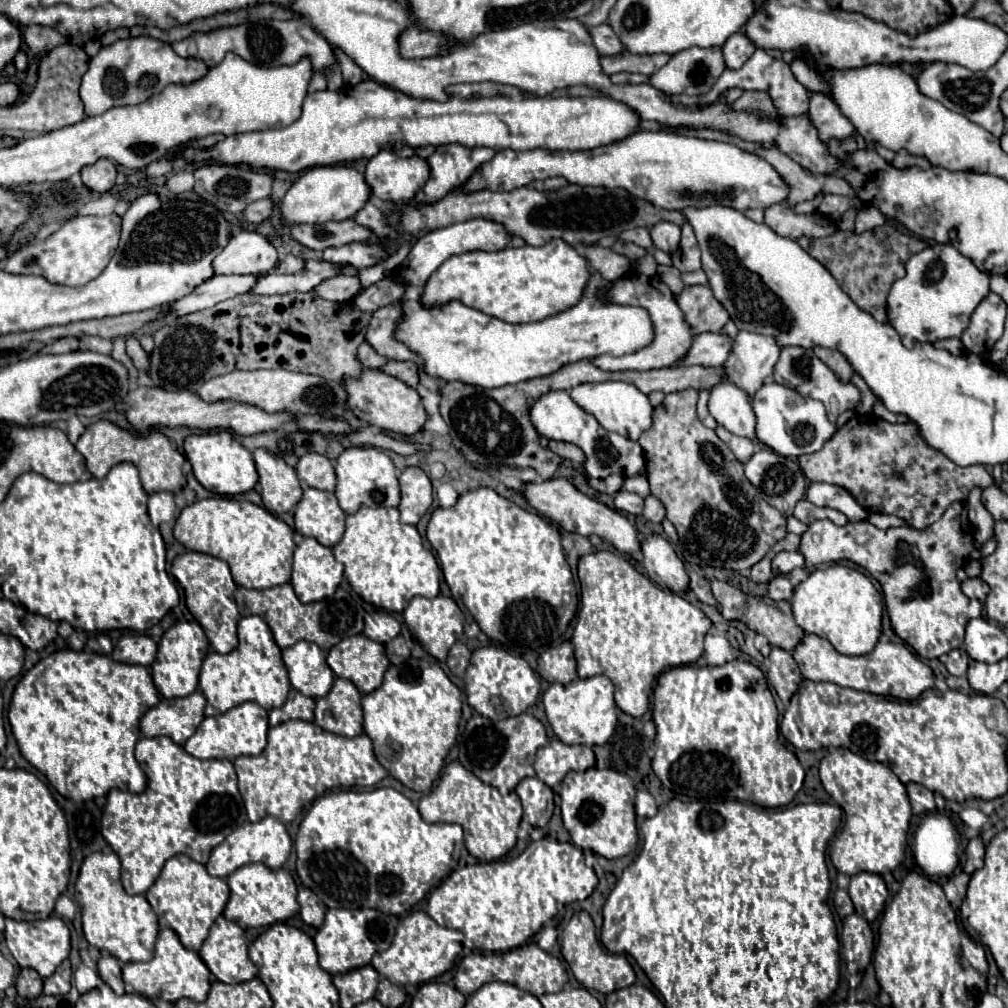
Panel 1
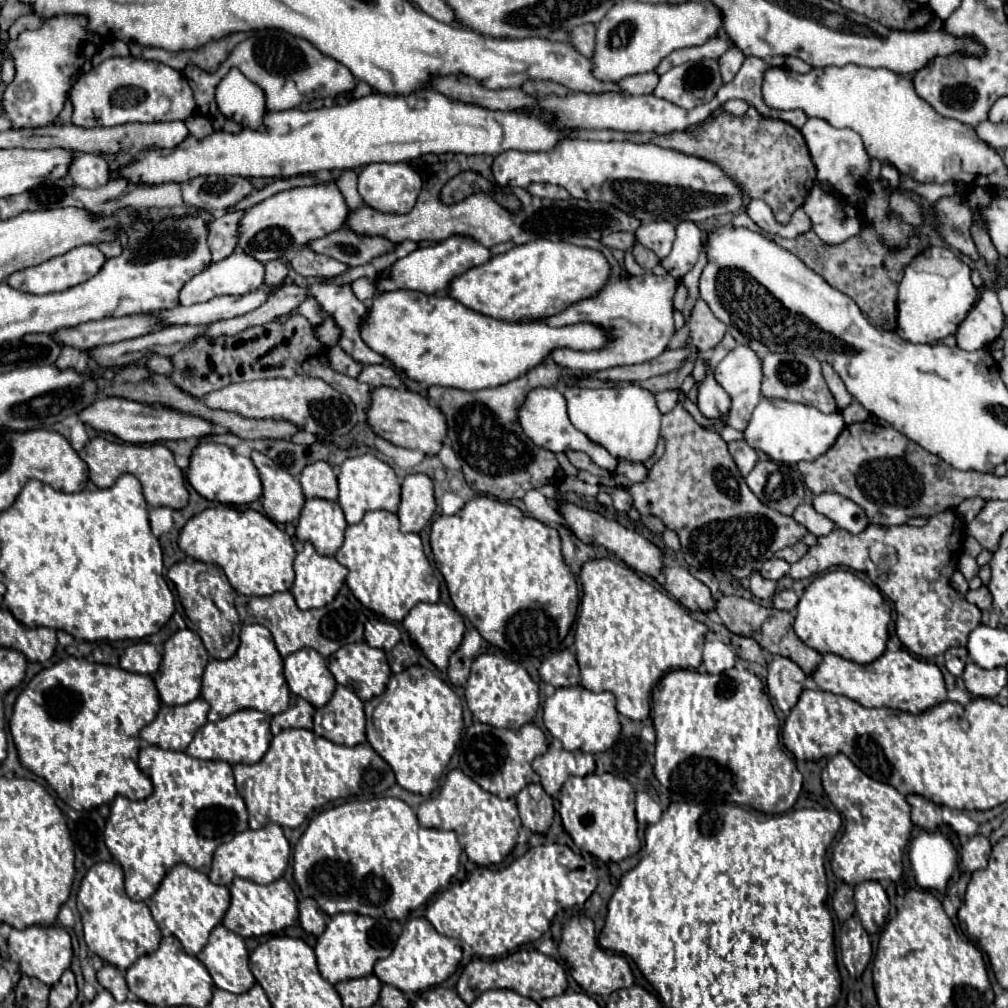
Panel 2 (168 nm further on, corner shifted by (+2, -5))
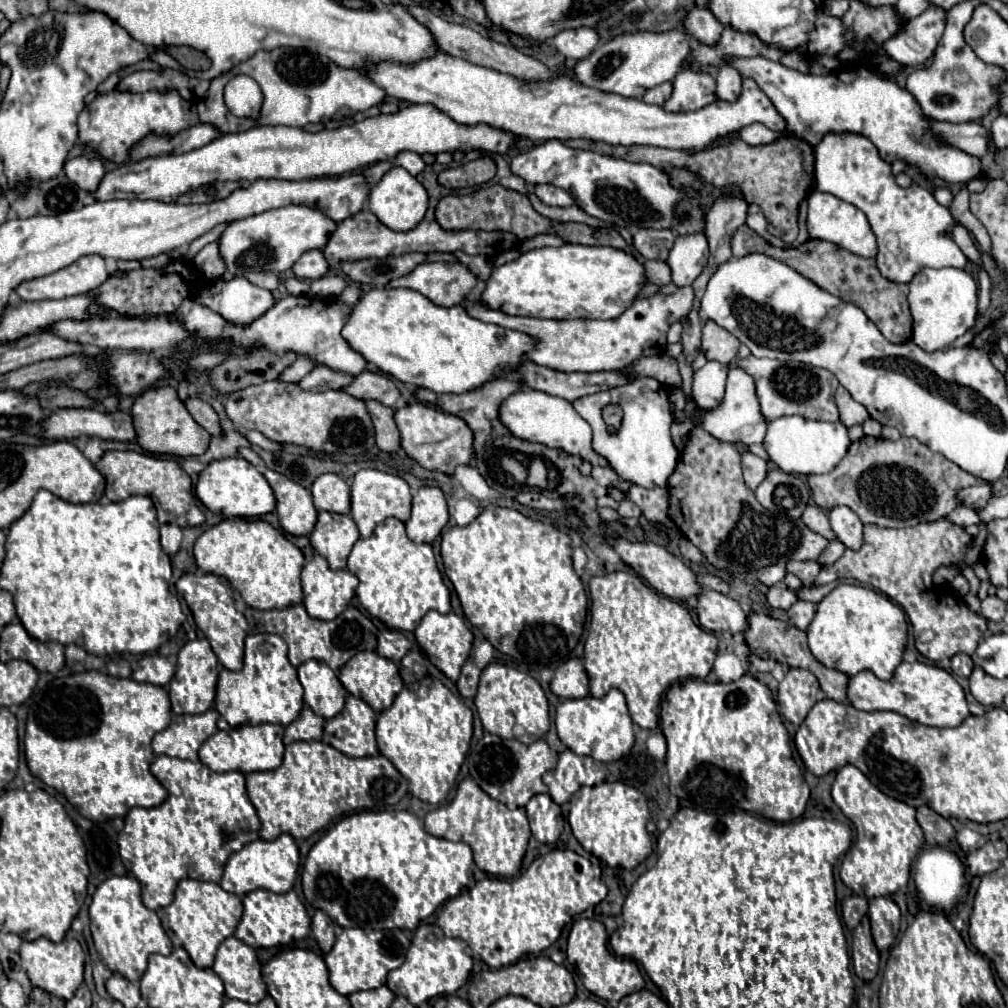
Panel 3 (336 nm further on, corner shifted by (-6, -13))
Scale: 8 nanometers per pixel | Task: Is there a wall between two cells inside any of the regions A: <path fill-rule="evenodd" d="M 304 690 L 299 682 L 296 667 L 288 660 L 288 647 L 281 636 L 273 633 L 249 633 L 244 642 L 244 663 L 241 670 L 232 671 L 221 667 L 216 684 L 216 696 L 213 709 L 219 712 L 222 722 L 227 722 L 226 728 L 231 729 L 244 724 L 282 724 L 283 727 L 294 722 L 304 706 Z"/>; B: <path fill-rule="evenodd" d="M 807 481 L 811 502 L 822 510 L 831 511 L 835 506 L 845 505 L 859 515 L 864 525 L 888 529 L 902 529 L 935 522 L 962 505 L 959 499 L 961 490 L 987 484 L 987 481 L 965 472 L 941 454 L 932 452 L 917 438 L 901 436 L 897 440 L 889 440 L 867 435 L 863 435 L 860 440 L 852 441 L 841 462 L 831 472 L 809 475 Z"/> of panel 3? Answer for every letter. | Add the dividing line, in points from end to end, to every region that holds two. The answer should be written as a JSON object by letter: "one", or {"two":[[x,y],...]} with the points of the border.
{"A":"one","B":"one"}

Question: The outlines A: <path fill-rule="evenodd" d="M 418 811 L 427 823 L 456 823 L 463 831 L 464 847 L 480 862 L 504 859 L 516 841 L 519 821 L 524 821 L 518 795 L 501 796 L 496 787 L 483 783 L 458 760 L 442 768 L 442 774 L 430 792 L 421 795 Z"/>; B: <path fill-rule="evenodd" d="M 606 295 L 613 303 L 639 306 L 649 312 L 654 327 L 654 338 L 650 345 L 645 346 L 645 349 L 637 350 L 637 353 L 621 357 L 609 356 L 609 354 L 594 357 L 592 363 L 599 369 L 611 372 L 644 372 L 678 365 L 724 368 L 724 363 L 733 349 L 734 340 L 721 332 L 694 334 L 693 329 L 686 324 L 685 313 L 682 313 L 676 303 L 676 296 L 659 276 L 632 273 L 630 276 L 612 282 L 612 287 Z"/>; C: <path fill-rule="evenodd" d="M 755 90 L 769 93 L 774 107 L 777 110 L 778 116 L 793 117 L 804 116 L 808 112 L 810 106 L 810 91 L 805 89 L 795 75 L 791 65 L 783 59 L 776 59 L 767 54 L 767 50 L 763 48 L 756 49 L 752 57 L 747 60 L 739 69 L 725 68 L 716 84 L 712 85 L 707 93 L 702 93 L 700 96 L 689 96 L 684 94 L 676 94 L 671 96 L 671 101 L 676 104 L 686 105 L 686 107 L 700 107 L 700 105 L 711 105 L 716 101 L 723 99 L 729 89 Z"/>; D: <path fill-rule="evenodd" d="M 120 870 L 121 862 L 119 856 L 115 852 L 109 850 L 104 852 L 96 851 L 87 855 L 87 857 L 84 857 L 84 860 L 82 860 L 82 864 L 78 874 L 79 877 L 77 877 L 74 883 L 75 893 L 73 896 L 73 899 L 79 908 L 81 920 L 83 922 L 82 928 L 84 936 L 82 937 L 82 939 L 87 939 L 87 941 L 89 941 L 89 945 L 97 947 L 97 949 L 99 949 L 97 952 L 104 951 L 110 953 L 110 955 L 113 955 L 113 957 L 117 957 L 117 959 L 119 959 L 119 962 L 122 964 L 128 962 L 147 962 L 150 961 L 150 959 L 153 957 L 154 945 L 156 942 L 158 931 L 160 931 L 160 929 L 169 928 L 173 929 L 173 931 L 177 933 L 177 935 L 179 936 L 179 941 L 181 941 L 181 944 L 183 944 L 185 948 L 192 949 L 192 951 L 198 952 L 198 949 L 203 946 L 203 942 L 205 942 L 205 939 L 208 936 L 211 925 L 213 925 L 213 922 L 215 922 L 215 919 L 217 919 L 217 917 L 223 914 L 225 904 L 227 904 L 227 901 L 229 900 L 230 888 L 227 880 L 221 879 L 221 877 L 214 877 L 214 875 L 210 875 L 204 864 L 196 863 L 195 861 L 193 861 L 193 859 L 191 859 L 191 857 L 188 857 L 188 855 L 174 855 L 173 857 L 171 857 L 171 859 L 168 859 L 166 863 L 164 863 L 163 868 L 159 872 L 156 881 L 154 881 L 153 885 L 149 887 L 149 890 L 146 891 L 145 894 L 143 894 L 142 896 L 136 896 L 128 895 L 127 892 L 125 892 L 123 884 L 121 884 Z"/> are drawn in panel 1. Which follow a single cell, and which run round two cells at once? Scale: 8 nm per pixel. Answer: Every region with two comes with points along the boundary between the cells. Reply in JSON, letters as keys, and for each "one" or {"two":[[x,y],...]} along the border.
{"A":"one","B":{"two":[[696,334],[689,350],[678,361],[679,364]]},"C":"one","D":{"two":[[143,894],[152,908],[160,928]]}}

